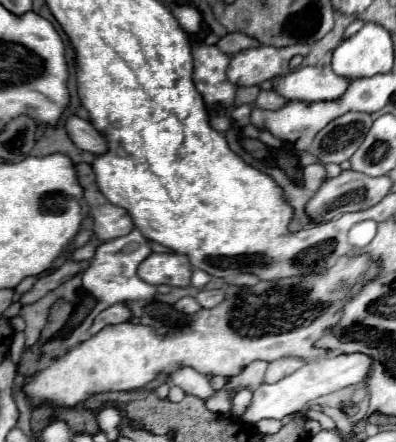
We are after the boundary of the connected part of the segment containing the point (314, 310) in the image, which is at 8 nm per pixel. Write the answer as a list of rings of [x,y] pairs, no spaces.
[[[354,255],[352,259],[338,259],[338,263],[324,275],[308,275],[308,277],[288,277],[276,283],[260,281],[254,287],[228,287],[226,299],[214,307],[214,309],[202,309],[198,311],[198,317],[192,319],[182,329],[168,329],[168,327],[146,327],[146,325],[134,325],[134,323],[120,323],[112,327],[104,327],[98,335],[90,337],[88,341],[80,343],[72,351],[68,351],[64,357],[56,359],[50,367],[38,371],[26,385],[24,391],[30,397],[32,405],[40,403],[52,403],[52,405],[80,405],[84,403],[92,393],[102,391],[128,391],[138,389],[152,381],[160,373],[170,373],[180,365],[190,365],[196,371],[208,375],[222,375],[222,377],[234,377],[238,375],[250,361],[264,359],[264,361],[276,361],[280,357],[296,355],[304,361],[316,361],[318,357],[324,357],[326,351],[314,349],[314,341],[322,337],[322,333],[328,327],[334,327],[340,319],[340,307],[344,289],[340,285],[354,285],[358,277],[370,279],[378,273],[378,267],[370,261],[368,255]]]

